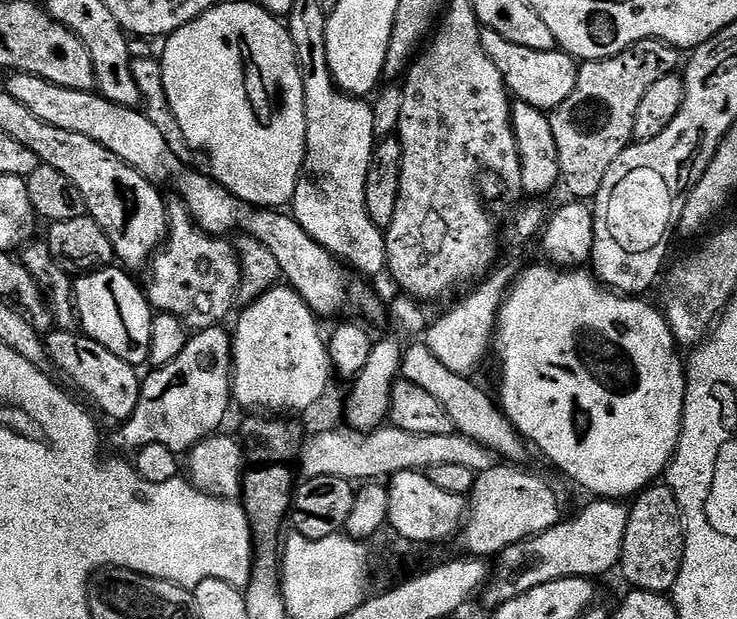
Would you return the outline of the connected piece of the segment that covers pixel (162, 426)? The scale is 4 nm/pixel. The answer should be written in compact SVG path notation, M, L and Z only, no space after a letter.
M217 326L197 331L174 362L143 377L138 410L119 425L118 447L135 450L147 444L161 444L184 454L219 429L216 427L228 416L228 404L233 403L232 337L224 330Z

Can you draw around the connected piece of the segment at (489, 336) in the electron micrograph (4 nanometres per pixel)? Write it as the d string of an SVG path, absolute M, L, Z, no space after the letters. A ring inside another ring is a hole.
M501 263L493 267L490 275L483 282L477 283L472 292L461 304L456 304L445 316L431 321L426 333L428 349L446 366L446 370L454 370L454 374L471 377L472 371L484 360L484 355L490 352L496 334L496 319L500 308L504 305L504 298L512 286L512 281L518 275L518 268L512 264Z

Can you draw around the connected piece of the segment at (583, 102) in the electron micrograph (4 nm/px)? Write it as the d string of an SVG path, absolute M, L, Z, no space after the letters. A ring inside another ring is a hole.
M643 40L631 44L626 51L616 56L605 60L585 60L579 65L578 82L570 98L566 98L562 106L553 108L548 117L554 130L554 142L558 146L560 184L569 192L569 197L583 202L595 201L598 190L602 190L602 178L606 178L606 170L610 170L610 166L614 166L614 158L618 158L618 154L625 152L629 144L633 143L634 118L638 114L638 106L642 106L642 98L646 98L646 90L650 90L658 78L673 75L681 64L681 49L667 45L663 40Z

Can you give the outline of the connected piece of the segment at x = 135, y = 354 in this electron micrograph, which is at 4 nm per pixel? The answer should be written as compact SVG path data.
M109 266L80 274L74 280L74 307L78 317L78 328L83 335L94 338L98 346L106 346L122 358L137 366L150 361L150 326L154 309L148 303L145 289L140 288L120 266Z

